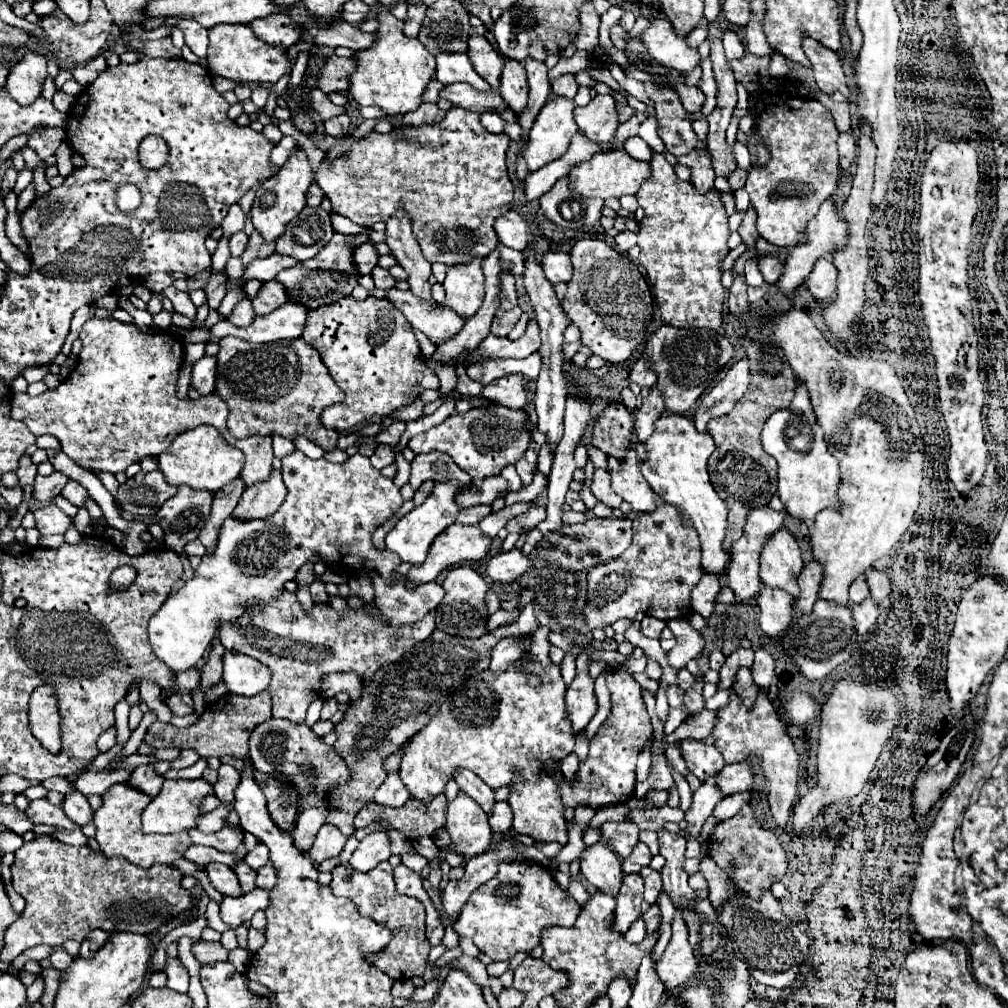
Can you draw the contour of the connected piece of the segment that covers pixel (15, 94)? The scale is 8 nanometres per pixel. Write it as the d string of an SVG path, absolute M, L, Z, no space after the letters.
M28 51L24 59L12 67L6 81L6 89L16 103L28 105L40 97L46 75L46 59Z

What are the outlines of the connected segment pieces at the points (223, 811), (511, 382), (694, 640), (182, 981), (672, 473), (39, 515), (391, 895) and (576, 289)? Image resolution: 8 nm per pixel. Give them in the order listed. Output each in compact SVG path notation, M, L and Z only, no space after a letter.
M222 803L218 809L202 815L202 817L198 819L200 831L208 831L208 833L210 833L210 831L218 831L218 829L224 825L222 821L226 821L226 817L228 817L232 811L234 811L232 805L224 805L224 803Z
M506 375L500 379L494 379L482 389L482 397L490 403L506 405L512 409L522 409L526 403L526 391L522 387L522 375Z
M676 619L668 621L668 627L676 635L676 645L668 653L668 661L672 667L682 669L686 661L698 659L704 653L704 637L686 621L686 619Z
M166 965L164 969L166 969L166 977L168 977L166 987L172 989L172 991L178 991L178 993L186 993L188 991L188 971L186 971L186 967Z
M662 415L654 423L654 433L648 437L646 449L648 459L642 465L642 475L654 489L654 493L660 495L662 501L680 509L680 513L696 529L702 545L702 571L712 575L726 573L730 565L730 553L722 543L726 537L728 509L726 503L714 491L706 471L706 461L714 451L712 437L708 433L698 433L694 421L690 421L688 417Z
M54 503L34 511L34 517L36 517L36 529L40 531L40 535L56 535L56 533L64 535L66 529L72 525L72 519Z
M388 861L380 863L376 869L368 873L360 873L350 867L350 863L342 863L332 871L332 893L336 897L348 897L352 899L358 907L360 913L366 917L372 917L378 925L384 925L390 931L398 931L390 945L372 957L372 963L388 973L392 979L408 979L408 977L422 977L426 969L426 957L430 953L430 941L426 939L426 915L424 915L424 905L414 899L414 897L404 897L398 895L394 887L394 877L392 877L392 867Z
M590 237L583 238L576 242L570 251L572 265L574 265L574 275L568 283L568 293L562 301L564 311L568 313L570 321L576 323L582 331L582 343L598 357L602 357L608 363L624 363L632 357L632 353L644 343L646 339L646 329L648 323L652 321L652 293L642 277L640 269L622 253L606 245L603 240Z

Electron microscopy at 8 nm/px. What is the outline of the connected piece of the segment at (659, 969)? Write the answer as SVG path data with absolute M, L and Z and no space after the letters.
M679 911L672 921L672 939L656 963L656 973L668 991L686 989L698 973L698 961L688 943L688 929Z

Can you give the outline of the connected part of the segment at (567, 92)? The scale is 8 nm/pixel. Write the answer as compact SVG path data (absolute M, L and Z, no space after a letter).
M566 73L566 75L558 77L558 79L552 83L552 93L554 93L554 95L574 99L576 91L578 91L578 83L576 83L576 79L574 79L572 73Z

